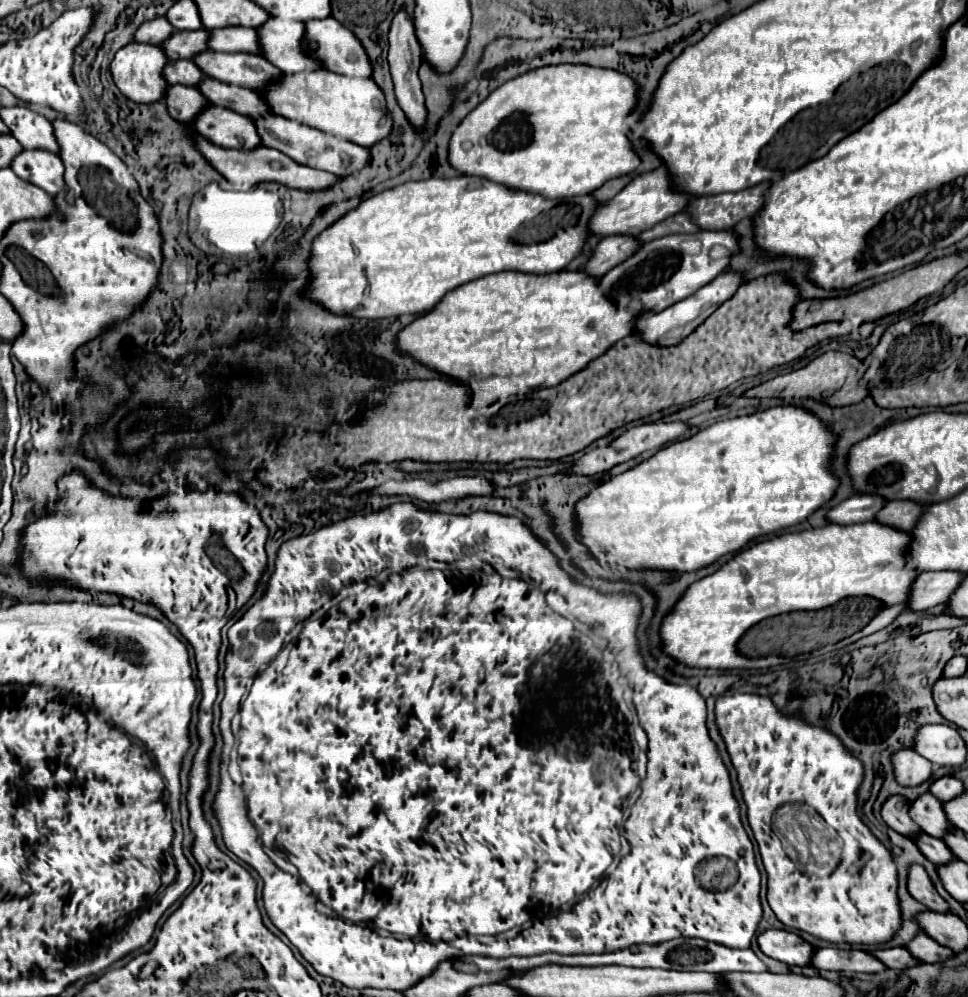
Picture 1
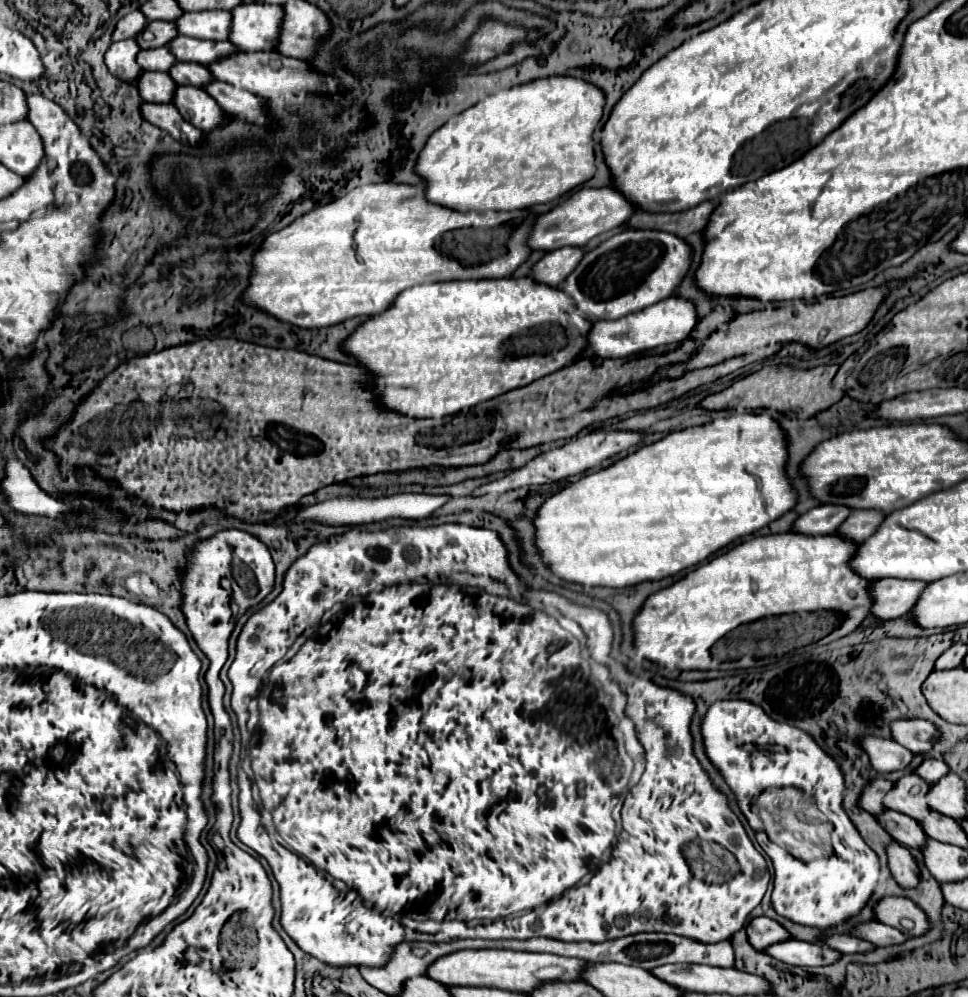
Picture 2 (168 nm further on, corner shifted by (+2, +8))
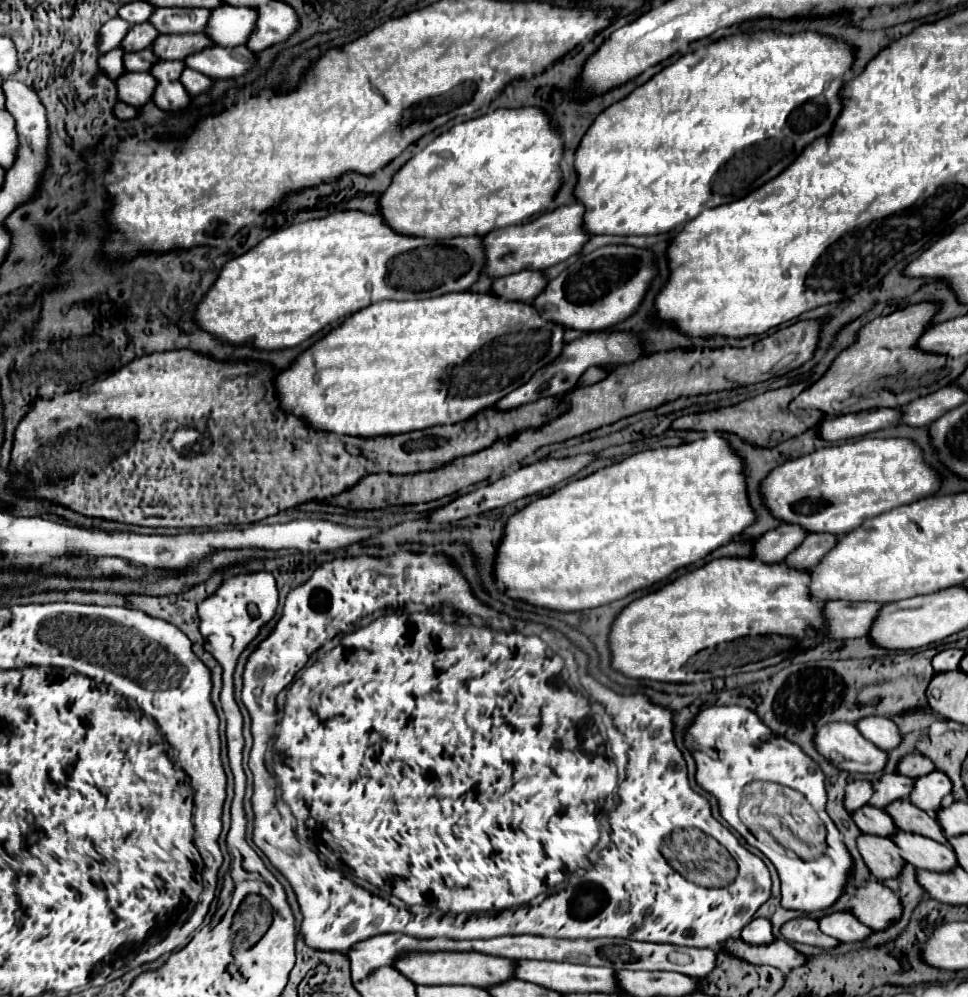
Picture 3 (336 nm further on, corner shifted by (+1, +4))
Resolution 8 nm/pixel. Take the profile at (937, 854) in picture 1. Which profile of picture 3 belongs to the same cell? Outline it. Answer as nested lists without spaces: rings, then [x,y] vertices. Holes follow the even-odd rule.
[[[863,806],[857,812],[853,812],[853,820],[855,824],[861,828],[861,832],[865,834],[875,834],[875,836],[893,836],[899,832],[899,828],[895,826],[893,818],[875,806]]]

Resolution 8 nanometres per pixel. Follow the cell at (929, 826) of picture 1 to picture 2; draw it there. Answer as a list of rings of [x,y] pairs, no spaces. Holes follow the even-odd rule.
[[[916,774],[902,776],[892,786],[892,790],[886,794],[884,808],[902,812],[902,814],[918,820],[928,810],[928,804],[926,804],[926,790],[928,788],[930,788],[930,784],[924,782],[922,778],[918,778]]]

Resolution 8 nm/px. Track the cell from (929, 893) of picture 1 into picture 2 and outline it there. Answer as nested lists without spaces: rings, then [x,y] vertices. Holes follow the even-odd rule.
[[[892,842],[886,848],[888,854],[888,866],[892,872],[892,878],[896,880],[896,884],[900,884],[902,888],[916,888],[920,878],[918,878],[918,866],[916,860],[912,858],[912,854],[908,852],[906,846]]]

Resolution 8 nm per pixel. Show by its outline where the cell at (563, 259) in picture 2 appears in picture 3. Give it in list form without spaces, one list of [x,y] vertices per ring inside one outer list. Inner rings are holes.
[[[521,270],[493,282],[493,292],[503,294],[503,298],[519,298],[521,302],[535,300],[547,286],[547,276],[543,270]]]

